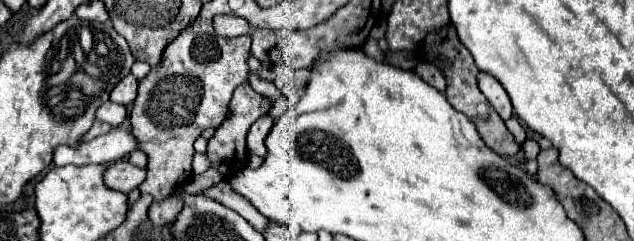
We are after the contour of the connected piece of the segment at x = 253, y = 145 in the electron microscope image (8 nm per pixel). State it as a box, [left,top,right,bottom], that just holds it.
[247,115,273,157]

